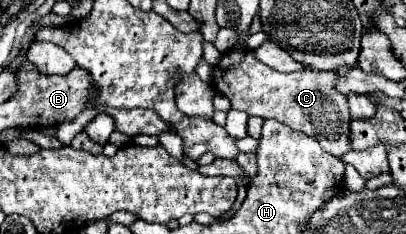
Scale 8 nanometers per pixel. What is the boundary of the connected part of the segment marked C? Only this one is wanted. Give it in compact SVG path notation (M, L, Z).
M235 50L221 56L215 66L217 76L213 78L215 88L231 100L233 110L243 110L249 116L273 118L289 128L301 130L307 136L315 136L321 142L321 148L331 156L343 156L351 150L349 146L349 106L347 98L341 96L333 88L335 72L315 72L315 70L299 70L281 74L265 64L261 64L253 52Z

